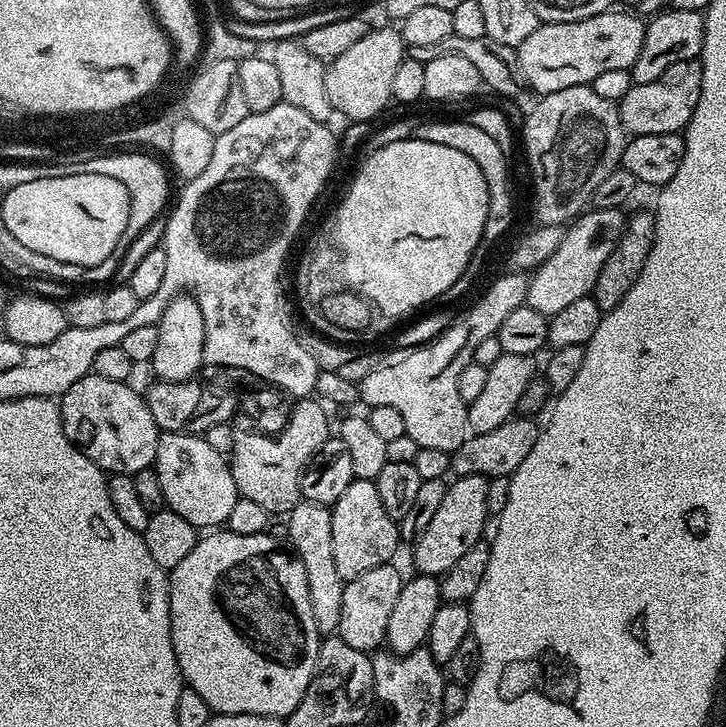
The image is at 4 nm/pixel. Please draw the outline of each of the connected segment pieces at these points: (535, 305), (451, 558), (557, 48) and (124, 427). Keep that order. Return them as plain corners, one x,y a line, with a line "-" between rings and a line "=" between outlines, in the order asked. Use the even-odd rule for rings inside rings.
619,208
585,210
565,227
565,237
554,254
531,273
528,282
527,303
534,310
551,318
558,310
571,306
577,298
590,296
592,287
606,266
606,258
614,254
614,246
622,238
626,216
-
592,211
592,212
591,212
=
456,476
448,484
446,498
442,498
438,505
438,511
434,513
430,526
414,542
416,548
412,552
412,560
416,563
417,573
441,577
474,542
478,542
485,535
484,523
490,520
490,513
486,506
486,490
488,489
489,477
486,476
=
609,10
602,14
594,14
578,22
541,23
540,28
534,30
534,34
530,34
530,38
526,38
526,42
522,42
514,52
517,60
515,63
518,65
518,72
523,83
525,80
536,91
536,94
547,94
566,90
570,86
579,84
591,85
592,80
598,78
598,74
603,74
606,70
631,69
632,63
638,58
638,50
642,50
645,21
639,15
631,16
633,14
631,11
616,11
=
89,374
78,378
58,400
66,438
105,474
132,476
153,467
156,462
161,431
150,414
147,399
131,386
128,382

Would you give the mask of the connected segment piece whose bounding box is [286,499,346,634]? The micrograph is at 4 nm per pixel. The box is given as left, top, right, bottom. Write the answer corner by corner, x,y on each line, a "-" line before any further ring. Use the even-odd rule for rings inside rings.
301,499
300,503
288,511
286,520
289,540
287,543
306,570
310,610
314,610
314,622
321,634
335,633
338,618
342,615
342,594
346,581
340,577
338,566
334,563
334,537
330,535
330,530
334,526
331,507

